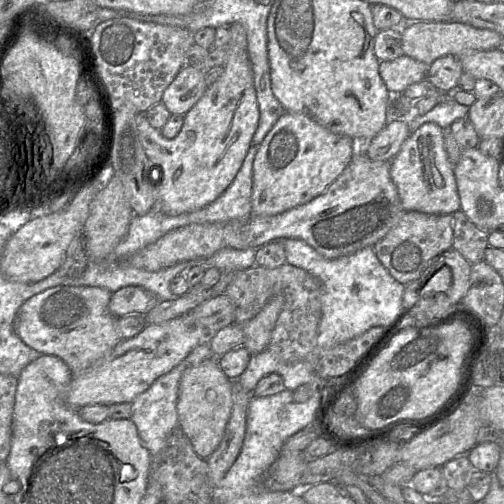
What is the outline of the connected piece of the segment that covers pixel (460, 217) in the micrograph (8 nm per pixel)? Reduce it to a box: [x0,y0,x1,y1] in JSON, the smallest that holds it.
[452,209,488,265]

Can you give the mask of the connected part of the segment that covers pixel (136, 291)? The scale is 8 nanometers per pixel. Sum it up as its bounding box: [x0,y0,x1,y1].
[108,286,159,317]

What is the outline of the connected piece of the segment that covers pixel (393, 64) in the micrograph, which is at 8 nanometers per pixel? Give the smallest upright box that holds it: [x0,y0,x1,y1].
[379,55,430,95]

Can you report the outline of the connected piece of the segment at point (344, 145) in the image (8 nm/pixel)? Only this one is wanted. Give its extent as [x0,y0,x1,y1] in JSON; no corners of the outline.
[252,112,358,216]

